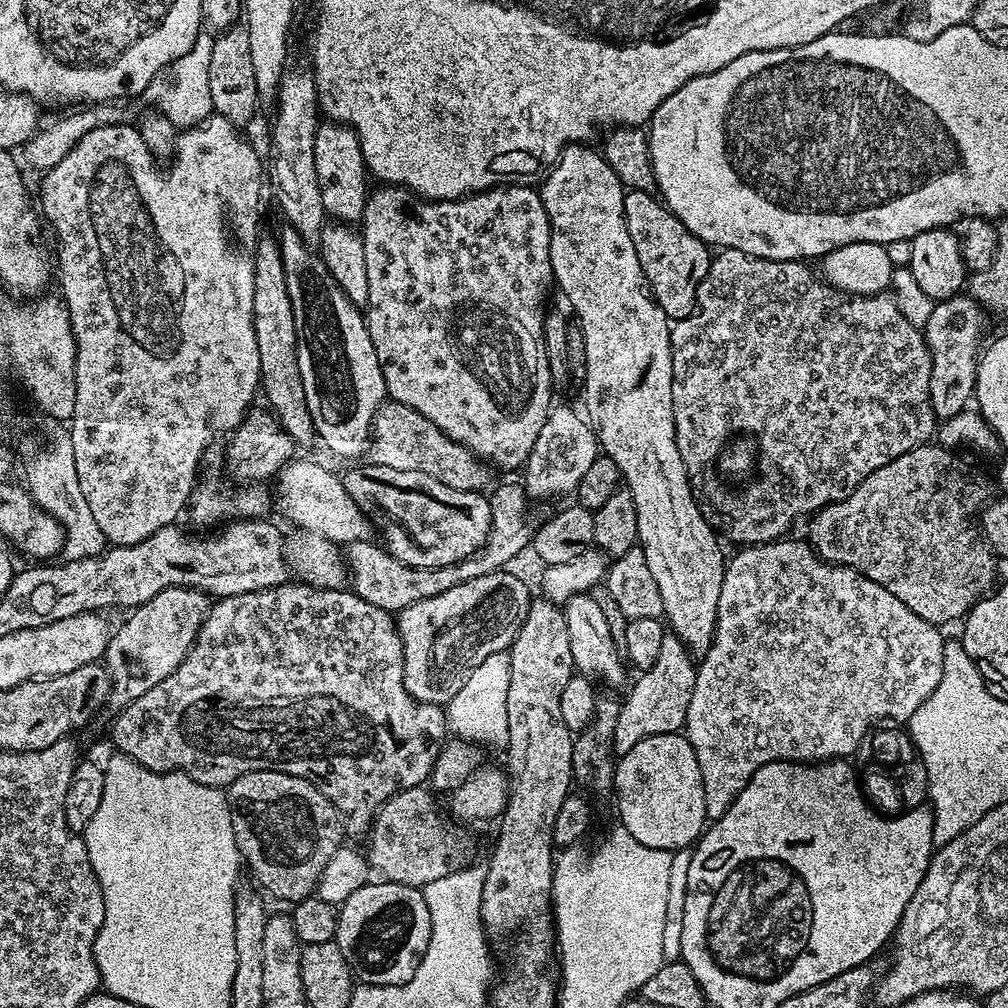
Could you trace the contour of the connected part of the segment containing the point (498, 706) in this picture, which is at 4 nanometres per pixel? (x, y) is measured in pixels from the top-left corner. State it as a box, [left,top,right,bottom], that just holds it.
[446,652,510,745]

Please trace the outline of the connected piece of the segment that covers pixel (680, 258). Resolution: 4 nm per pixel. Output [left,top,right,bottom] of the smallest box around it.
[624,191,713,322]

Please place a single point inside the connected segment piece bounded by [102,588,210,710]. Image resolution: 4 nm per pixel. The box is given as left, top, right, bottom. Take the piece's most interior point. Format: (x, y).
(150, 646)

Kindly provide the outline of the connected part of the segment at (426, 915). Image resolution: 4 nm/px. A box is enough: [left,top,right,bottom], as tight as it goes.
[334,882,432,986]

